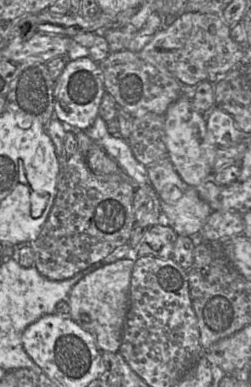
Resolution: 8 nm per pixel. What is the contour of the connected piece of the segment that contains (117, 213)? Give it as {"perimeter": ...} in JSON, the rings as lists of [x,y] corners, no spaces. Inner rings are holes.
{"perimeter":[[[85,131],[73,132],[78,150],[73,155],[59,157],[57,194],[53,207],[38,236],[30,243],[34,252],[34,266],[38,272],[54,281],[65,280],[101,262],[116,248],[127,244],[136,224],[133,212],[134,185],[129,176],[121,171],[117,174],[95,174],[88,166],[86,155],[94,141]]]}

